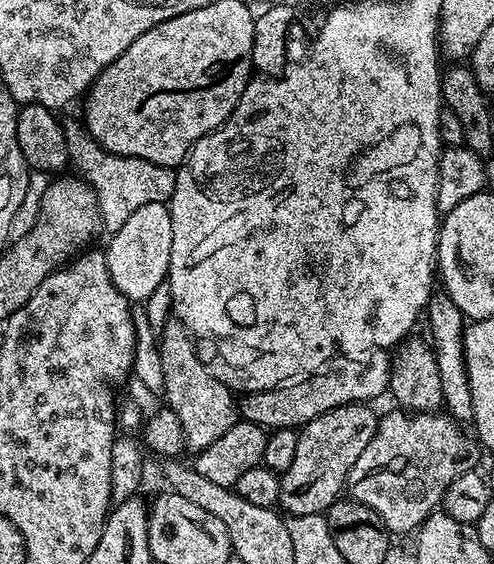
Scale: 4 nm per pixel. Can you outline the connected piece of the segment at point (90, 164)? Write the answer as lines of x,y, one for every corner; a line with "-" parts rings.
78,119
75,120
62,121
65,142
69,146
71,155
69,164
97,194
103,228
108,233
121,230
121,226
125,226
125,221
139,207
149,202
167,204
170,201
175,189
175,172
172,169
157,166
136,156
122,156
105,150
89,135
86,127

